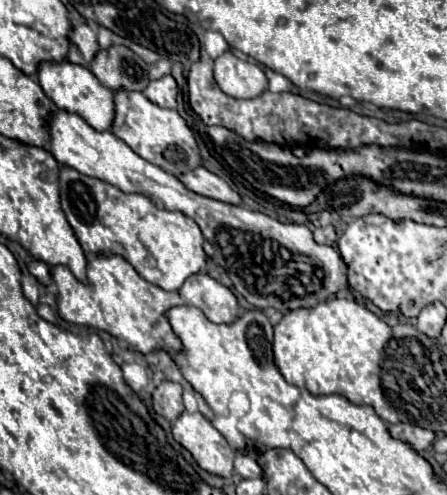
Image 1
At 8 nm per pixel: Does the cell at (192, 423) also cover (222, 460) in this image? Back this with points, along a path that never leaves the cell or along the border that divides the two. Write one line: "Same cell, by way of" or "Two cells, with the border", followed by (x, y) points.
Same cell, by way of (198, 438), (220, 457)

